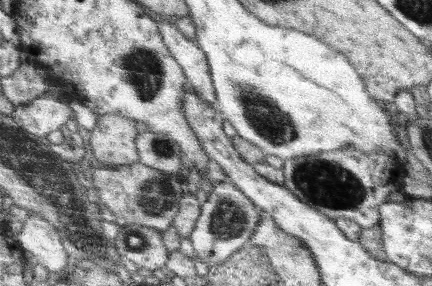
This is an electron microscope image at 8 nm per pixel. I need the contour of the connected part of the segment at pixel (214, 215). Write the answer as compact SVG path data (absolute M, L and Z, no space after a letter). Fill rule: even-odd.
M215 182L207 200L201 205L200 219L189 239L192 241L196 257L209 266L224 263L232 254L238 253L252 234L258 229L261 219L260 209L237 187L227 182Z

